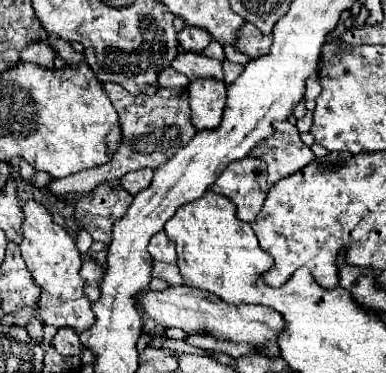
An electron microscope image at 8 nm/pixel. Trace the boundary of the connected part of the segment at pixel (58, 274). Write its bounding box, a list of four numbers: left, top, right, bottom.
[20,200,96,334]

